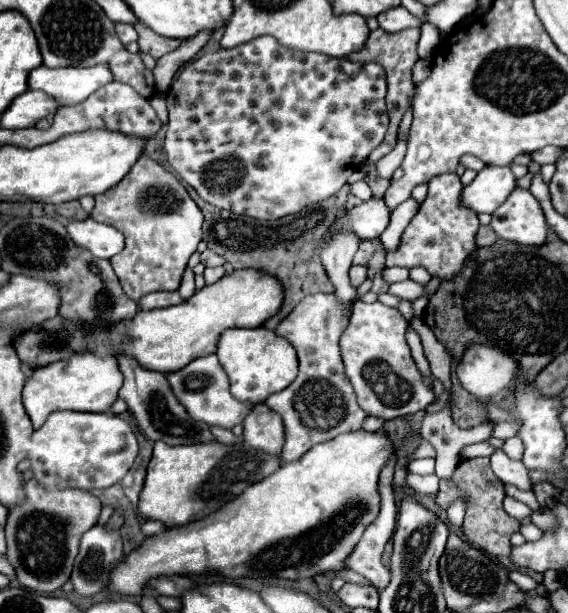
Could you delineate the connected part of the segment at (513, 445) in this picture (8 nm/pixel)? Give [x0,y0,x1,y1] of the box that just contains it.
[502,436,524,460]

